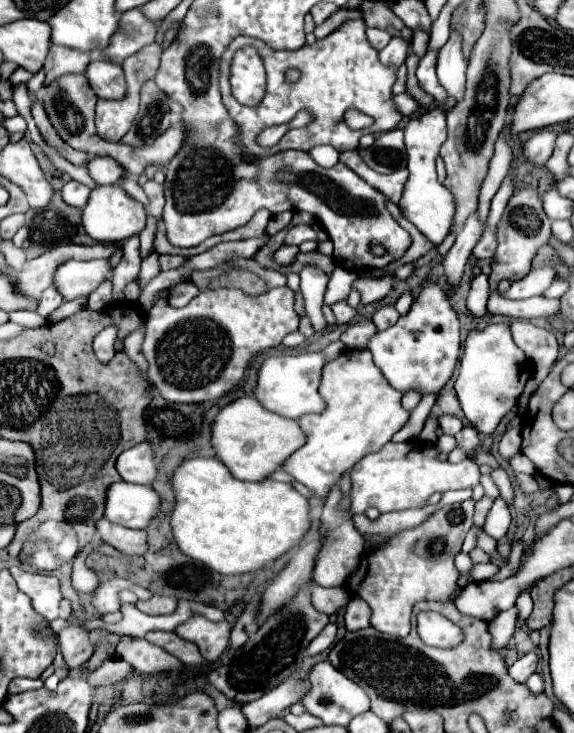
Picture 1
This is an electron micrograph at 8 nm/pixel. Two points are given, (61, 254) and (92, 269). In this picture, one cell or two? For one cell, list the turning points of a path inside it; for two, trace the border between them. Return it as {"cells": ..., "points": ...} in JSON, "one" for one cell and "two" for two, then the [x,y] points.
{"cells":"two","points":[[52,287],[53,276],[56,272],[56,269],[60,267],[61,264],[64,264],[69,260],[87,261],[94,259],[109,259]]}

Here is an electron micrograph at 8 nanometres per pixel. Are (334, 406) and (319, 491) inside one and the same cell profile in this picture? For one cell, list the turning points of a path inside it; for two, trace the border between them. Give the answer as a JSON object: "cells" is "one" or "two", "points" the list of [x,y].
{"cells":"one","points":[[312,471]]}

